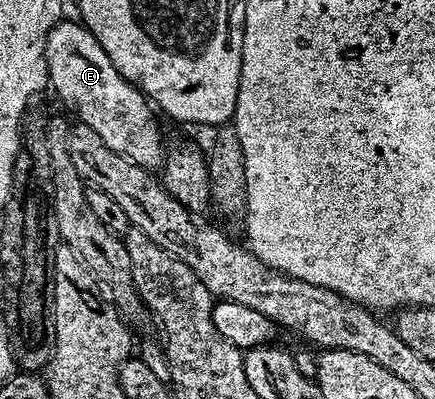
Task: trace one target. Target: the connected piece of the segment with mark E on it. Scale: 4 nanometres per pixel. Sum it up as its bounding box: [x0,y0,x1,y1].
[47,20,165,167]

